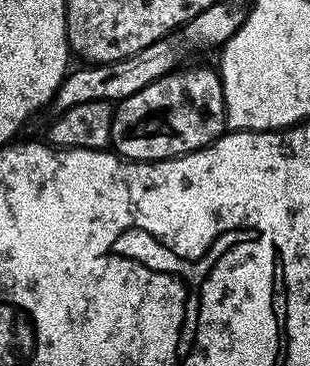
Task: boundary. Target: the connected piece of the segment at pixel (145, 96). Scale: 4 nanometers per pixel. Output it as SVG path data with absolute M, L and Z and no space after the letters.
M195 66L192 70L176 69L163 78L157 79L149 88L133 92L124 102L114 107L111 146L120 158L133 162L160 162L166 158L180 158L203 146L208 146L220 138L228 129L227 109L223 99L223 82L219 79L218 69L207 66Z

